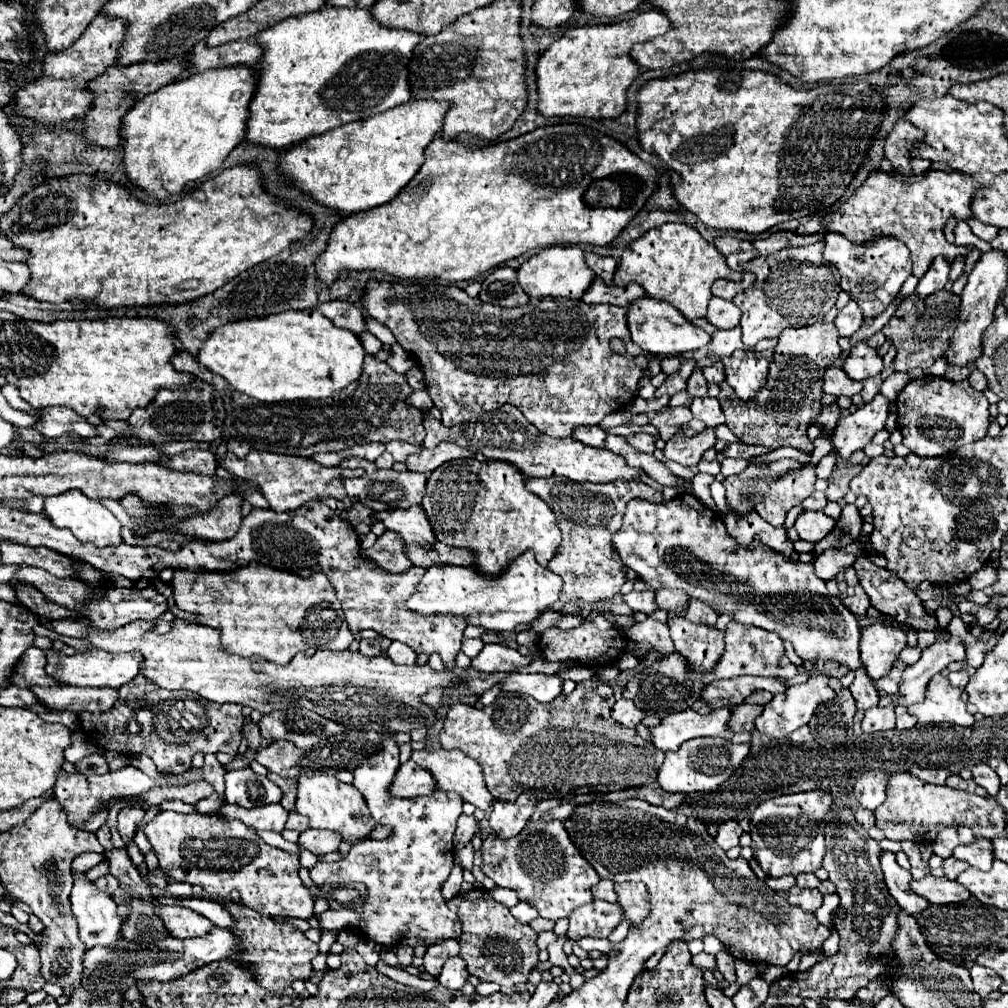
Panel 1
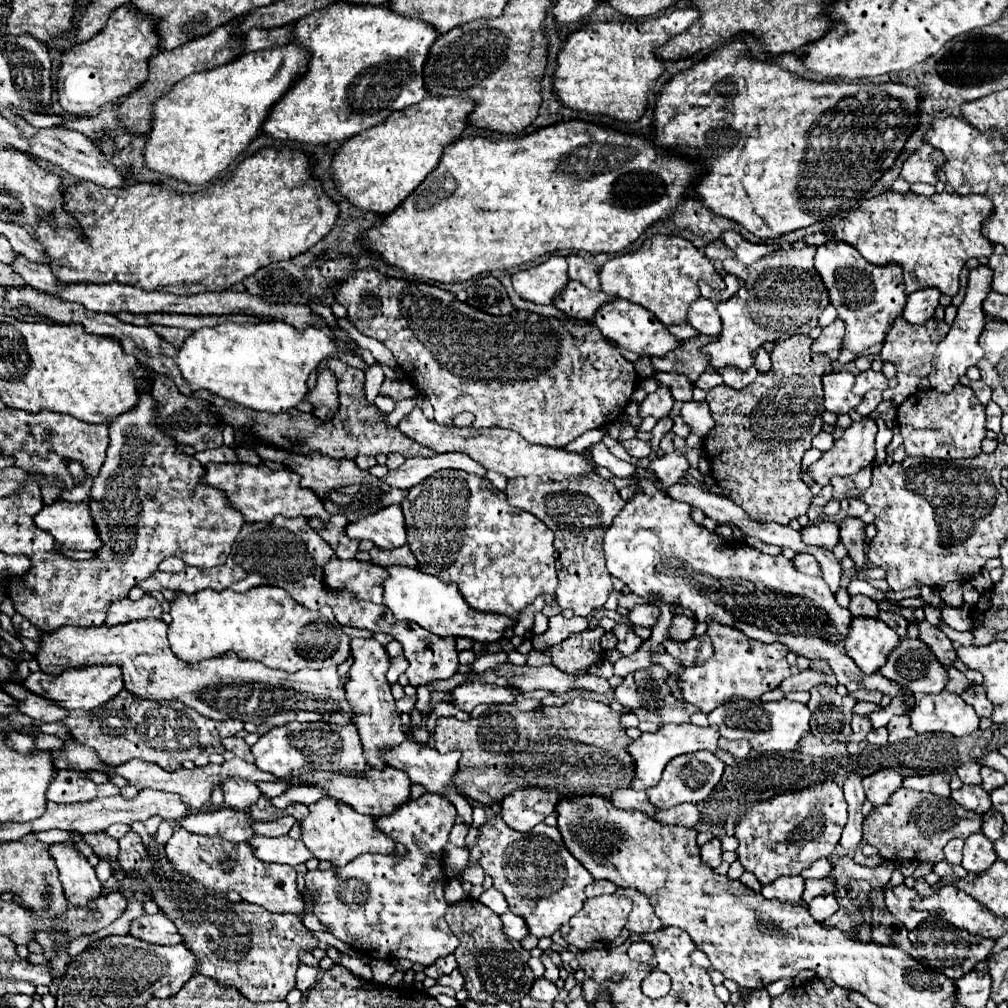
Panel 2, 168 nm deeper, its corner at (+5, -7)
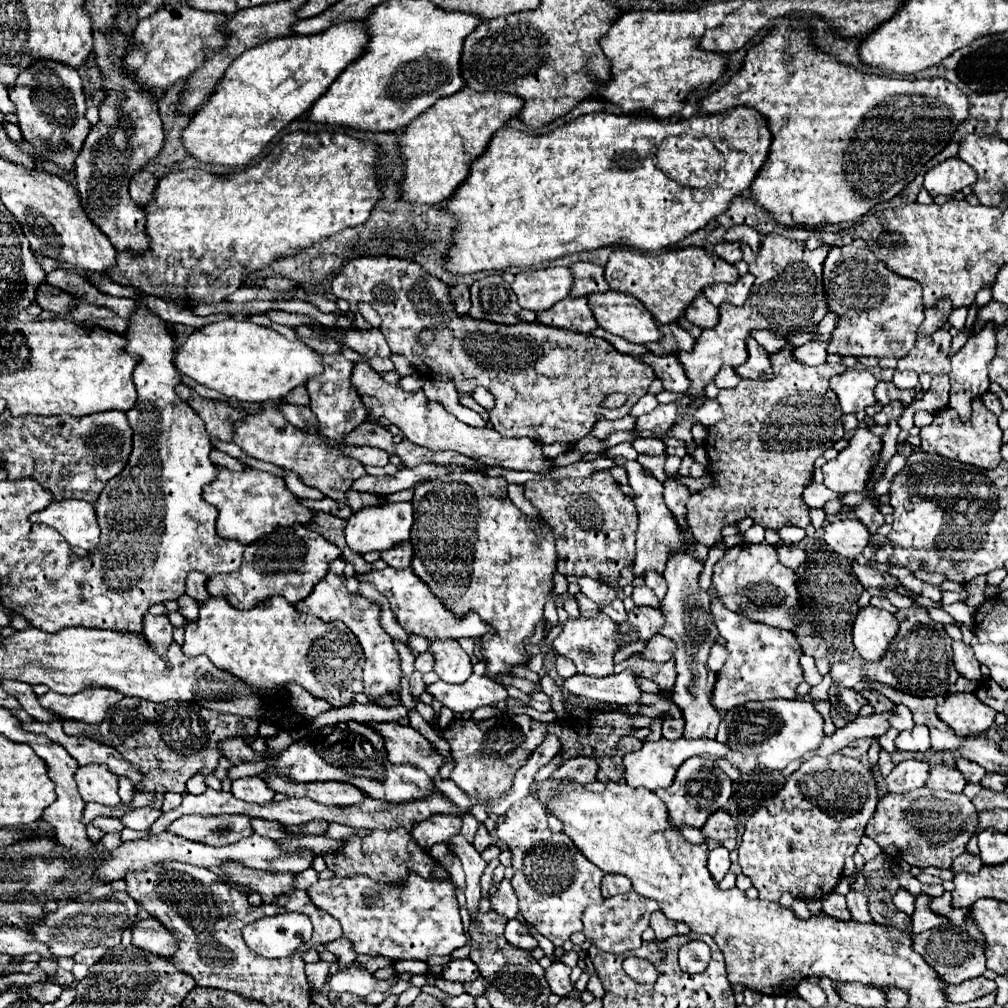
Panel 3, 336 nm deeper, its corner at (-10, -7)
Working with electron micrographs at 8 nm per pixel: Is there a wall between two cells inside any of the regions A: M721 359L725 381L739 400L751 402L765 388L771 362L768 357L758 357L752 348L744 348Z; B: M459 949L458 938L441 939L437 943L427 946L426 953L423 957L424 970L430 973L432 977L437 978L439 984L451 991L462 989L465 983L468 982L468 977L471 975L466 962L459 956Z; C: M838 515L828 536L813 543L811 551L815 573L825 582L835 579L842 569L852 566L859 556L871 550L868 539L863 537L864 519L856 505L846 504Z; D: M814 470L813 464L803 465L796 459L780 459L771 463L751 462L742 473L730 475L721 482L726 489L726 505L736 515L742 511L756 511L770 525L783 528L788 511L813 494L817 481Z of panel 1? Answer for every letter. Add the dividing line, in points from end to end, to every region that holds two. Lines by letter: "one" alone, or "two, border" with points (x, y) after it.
A: one
B: two, border (458, 955), (450, 956), (443, 963), (437, 977)
C: two, border (862, 537), (858, 537), (842, 547), (828, 547), (814, 558)
D: two, border (805, 465), (790, 470), (776, 479), (753, 508), (755, 510)

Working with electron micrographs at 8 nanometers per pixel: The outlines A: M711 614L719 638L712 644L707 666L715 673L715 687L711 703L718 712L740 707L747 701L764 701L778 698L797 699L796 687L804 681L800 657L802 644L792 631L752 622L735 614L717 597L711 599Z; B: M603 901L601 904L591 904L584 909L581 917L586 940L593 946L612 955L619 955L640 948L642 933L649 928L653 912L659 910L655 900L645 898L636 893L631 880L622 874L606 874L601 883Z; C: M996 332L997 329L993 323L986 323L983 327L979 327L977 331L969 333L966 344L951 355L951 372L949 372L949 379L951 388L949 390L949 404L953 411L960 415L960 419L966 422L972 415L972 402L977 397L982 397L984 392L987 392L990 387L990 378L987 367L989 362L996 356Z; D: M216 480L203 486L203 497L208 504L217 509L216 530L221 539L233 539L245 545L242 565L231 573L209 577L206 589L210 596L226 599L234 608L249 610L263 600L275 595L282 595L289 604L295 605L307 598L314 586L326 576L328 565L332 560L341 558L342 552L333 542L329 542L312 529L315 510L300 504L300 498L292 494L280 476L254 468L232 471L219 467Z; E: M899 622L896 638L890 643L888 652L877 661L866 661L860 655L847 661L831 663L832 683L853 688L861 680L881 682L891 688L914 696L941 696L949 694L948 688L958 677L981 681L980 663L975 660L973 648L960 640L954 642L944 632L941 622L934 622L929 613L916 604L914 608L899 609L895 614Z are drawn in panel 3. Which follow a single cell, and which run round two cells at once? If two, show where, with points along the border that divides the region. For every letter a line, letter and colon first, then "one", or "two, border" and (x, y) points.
A: two, border (721, 639), (728, 654), (720, 669), (715, 673)
B: two, border (632, 889), (630, 888), (627, 891), (603, 899)
C: one
D: two, border (309, 526), (297, 522), (290, 526), (277, 527), (262, 538), (245, 545)
E: two, border (953, 641), (951, 643), (953, 666), (960, 675)

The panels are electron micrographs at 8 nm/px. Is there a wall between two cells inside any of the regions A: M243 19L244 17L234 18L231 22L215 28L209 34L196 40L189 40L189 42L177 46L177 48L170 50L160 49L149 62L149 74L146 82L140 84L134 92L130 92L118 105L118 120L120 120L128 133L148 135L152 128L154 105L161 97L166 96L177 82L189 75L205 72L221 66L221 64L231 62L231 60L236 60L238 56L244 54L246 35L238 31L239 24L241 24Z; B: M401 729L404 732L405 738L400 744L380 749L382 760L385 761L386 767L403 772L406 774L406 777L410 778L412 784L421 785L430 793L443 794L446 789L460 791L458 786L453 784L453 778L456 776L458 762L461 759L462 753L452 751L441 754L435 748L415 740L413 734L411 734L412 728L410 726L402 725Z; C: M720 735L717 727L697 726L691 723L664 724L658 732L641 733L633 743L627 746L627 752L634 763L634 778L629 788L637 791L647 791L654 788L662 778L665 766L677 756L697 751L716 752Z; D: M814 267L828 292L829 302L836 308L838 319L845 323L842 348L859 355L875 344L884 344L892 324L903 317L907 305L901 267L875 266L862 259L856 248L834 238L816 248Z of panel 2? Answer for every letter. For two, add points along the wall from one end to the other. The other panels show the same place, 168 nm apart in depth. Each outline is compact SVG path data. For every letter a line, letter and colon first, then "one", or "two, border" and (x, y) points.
A: one
B: one
C: one
D: one

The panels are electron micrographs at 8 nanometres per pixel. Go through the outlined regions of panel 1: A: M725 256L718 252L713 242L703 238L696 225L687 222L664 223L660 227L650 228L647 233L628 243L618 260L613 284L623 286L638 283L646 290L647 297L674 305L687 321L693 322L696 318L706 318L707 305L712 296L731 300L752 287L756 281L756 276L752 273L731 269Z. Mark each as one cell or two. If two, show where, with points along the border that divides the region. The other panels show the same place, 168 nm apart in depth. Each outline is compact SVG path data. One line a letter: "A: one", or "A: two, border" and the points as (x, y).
A: two, border (743, 272), (741, 279), (737, 281), (728, 278), (718, 278), (710, 288), (713, 295)

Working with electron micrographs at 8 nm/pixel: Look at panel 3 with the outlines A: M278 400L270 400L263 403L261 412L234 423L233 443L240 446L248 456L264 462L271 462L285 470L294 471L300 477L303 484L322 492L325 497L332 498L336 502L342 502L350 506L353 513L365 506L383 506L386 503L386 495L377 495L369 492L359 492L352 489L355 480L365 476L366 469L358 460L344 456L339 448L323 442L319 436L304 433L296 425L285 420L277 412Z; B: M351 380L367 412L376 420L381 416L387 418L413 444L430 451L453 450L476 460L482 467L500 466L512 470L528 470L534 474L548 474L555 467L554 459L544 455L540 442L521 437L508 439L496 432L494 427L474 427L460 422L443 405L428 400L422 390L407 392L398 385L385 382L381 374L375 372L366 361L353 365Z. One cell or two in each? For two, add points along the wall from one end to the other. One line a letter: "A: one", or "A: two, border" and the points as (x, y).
A: one
B: one

